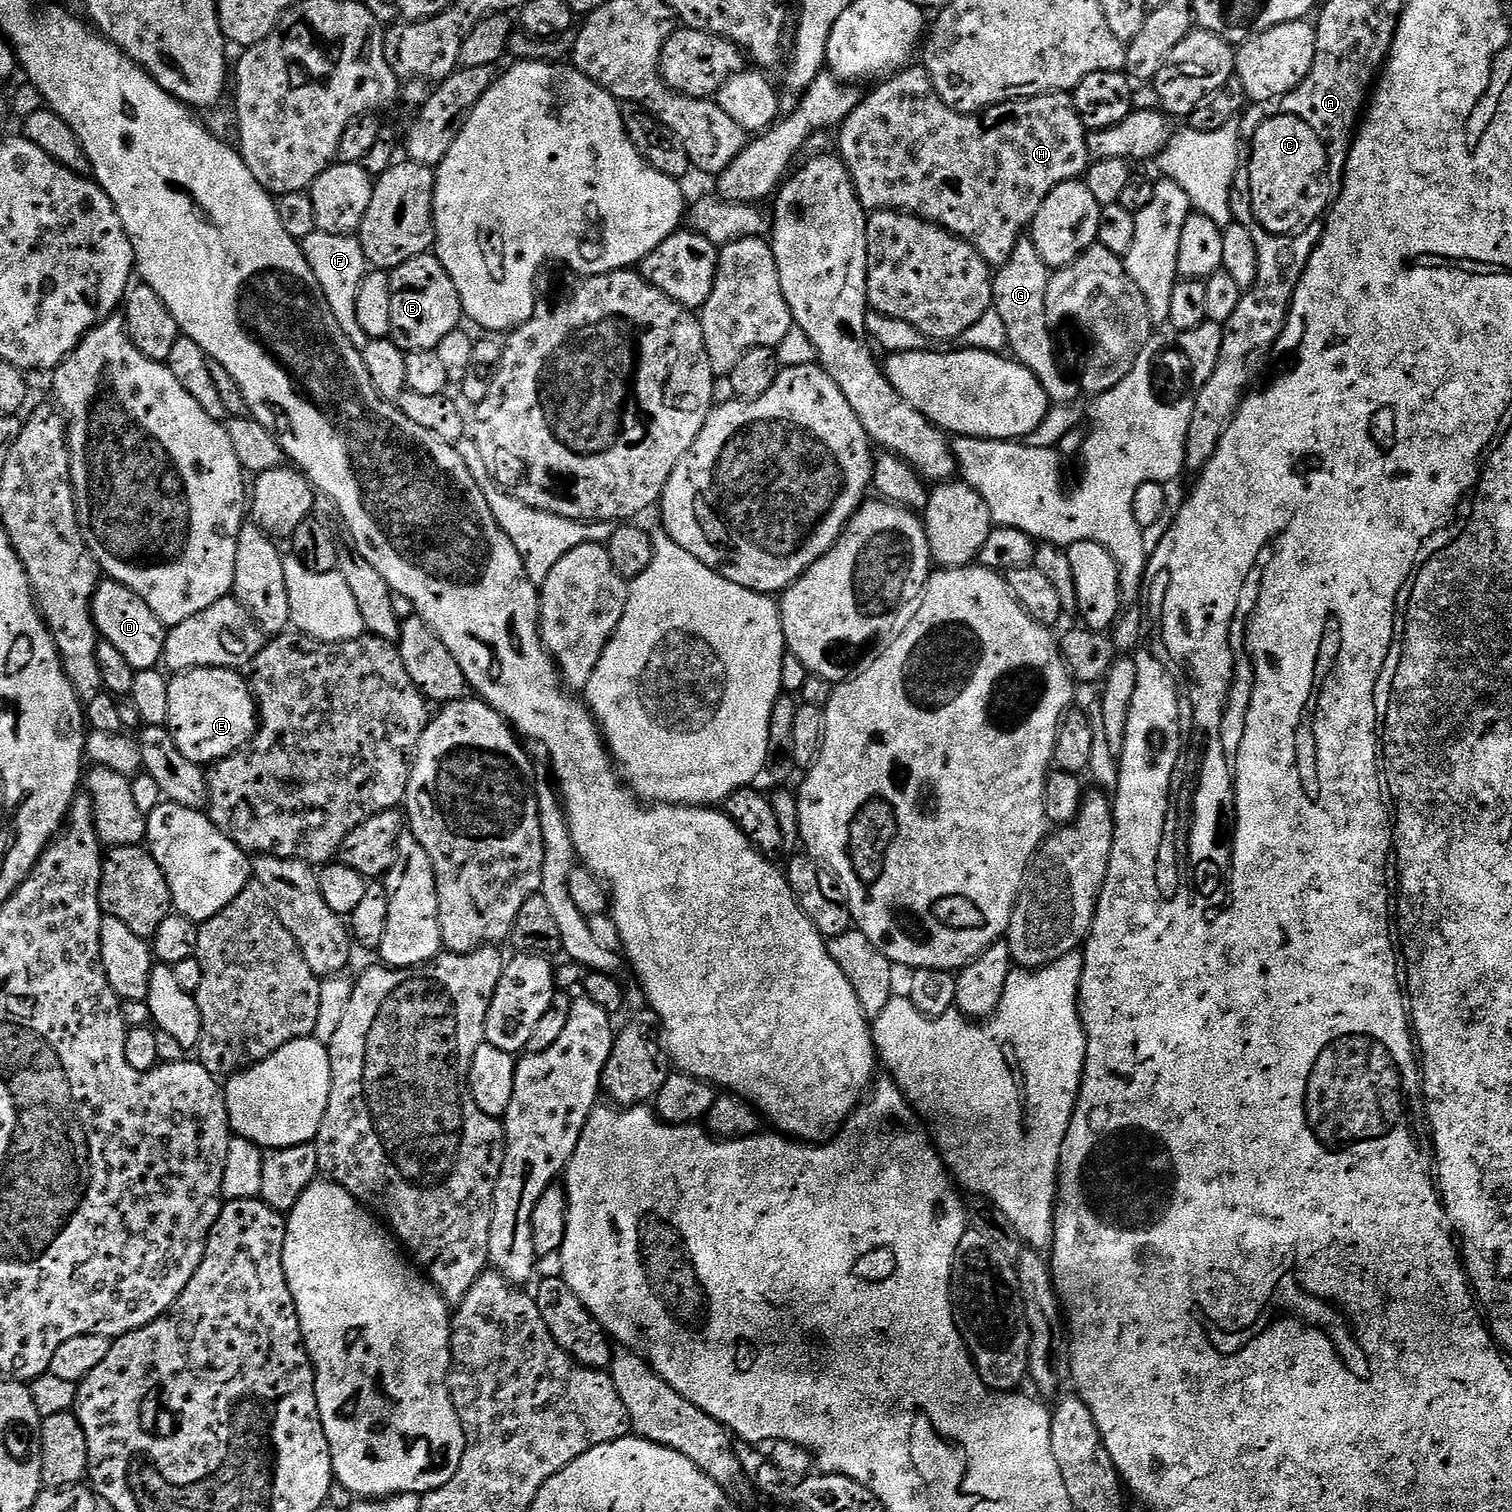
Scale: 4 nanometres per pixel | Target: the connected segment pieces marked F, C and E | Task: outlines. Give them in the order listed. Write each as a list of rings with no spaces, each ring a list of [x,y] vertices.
[[[317,231],[302,241],[302,247],[306,262],[310,262],[310,270],[314,270],[314,278],[318,278],[318,286],[322,286],[322,294],[330,310],[334,310],[334,318],[338,318],[338,326],[342,326],[342,334],[346,334],[356,348],[363,350],[369,338],[358,322],[358,286],[362,286],[370,265],[359,239],[356,236]]]
[[[1277,113],[1276,116],[1272,116],[1266,119],[1254,132],[1252,138],[1252,150],[1250,152],[1250,162],[1246,164],[1246,172],[1248,168],[1248,186],[1250,188],[1250,206],[1252,212],[1257,219],[1257,225],[1264,228],[1267,232],[1274,233],[1276,235],[1291,235],[1300,230],[1302,227],[1309,227],[1316,222],[1316,218],[1323,215],[1323,212],[1329,207],[1329,200],[1317,196],[1317,188],[1322,180],[1324,180],[1325,174],[1328,169],[1328,149],[1324,145],[1324,141],[1321,136],[1311,127],[1308,123],[1302,122],[1301,119],[1294,118],[1292,115],[1286,115],[1284,113]]]
[[[189,668],[169,679],[170,714],[166,725],[174,745],[194,764],[211,765],[243,748],[258,727],[258,709],[247,679],[234,668]]]

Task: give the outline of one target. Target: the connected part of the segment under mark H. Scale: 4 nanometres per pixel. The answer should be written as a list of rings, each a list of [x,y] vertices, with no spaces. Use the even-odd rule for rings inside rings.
[[[909,66],[877,83],[872,93],[865,95],[860,105],[847,116],[843,124],[839,125],[840,149],[838,155],[852,175],[854,190],[865,212],[911,212],[914,216],[920,216],[923,220],[930,220],[939,224],[948,232],[952,232],[958,238],[962,238],[967,244],[972,244],[982,254],[982,258],[989,266],[1002,266],[1014,254],[1014,246],[1031,229],[1032,220],[1038,214],[1038,206],[1046,202],[1046,194],[1054,190],[1062,182],[1079,180],[1088,171],[1090,157],[1088,155],[1089,129],[1084,127],[1082,118],[1074,106],[1071,95],[1066,92],[1044,92],[1040,96],[1028,96],[1025,100],[1011,100],[1005,104],[996,104],[992,108],[986,108],[979,114],[955,112],[938,94],[932,85],[932,79],[928,77],[928,71],[923,66]]]

